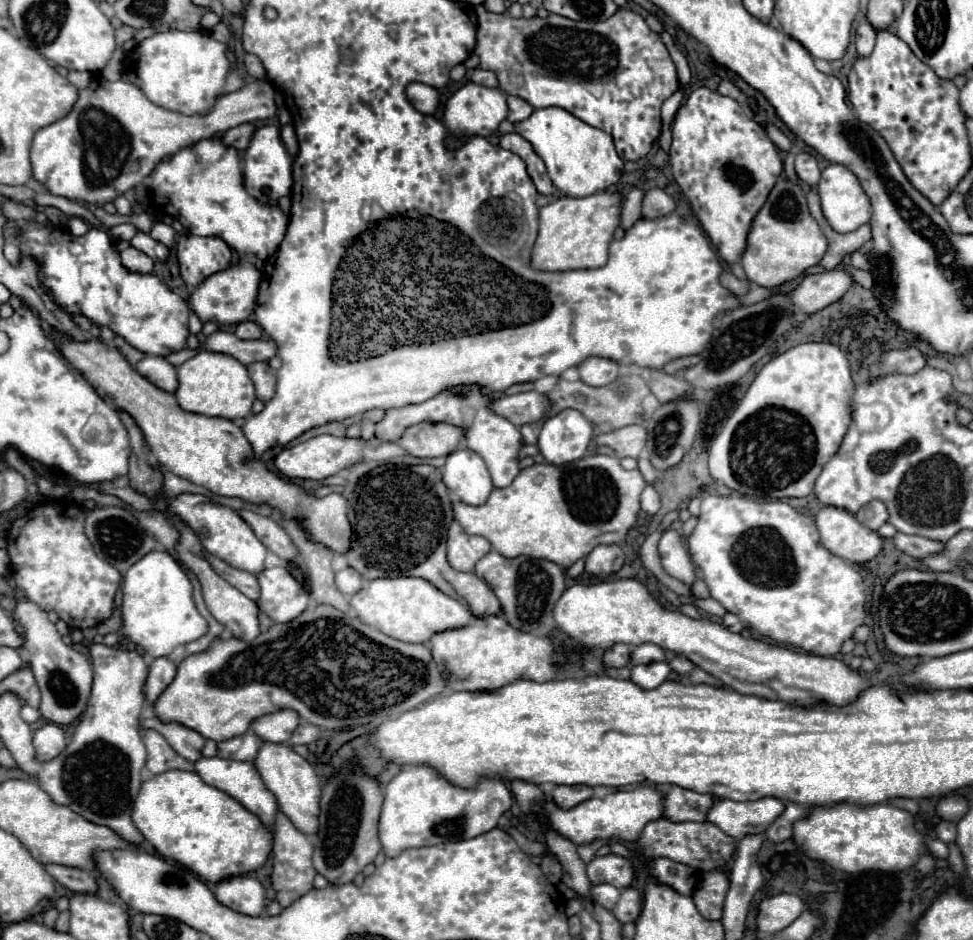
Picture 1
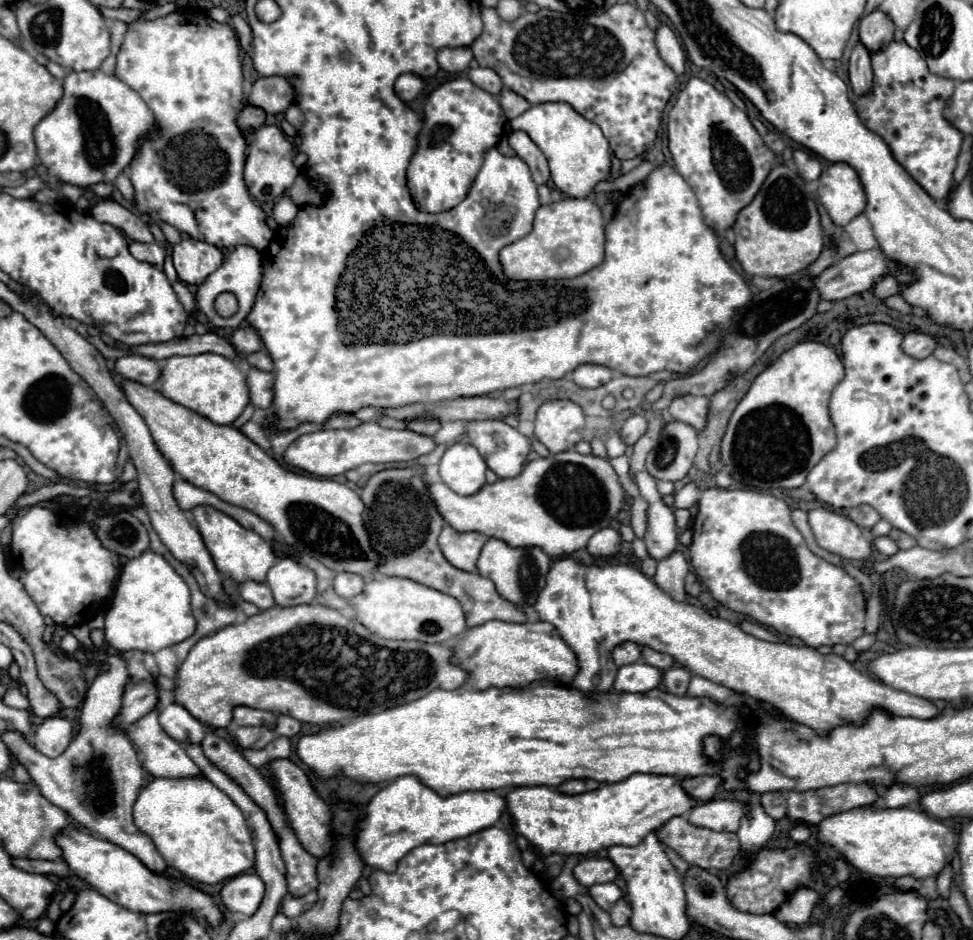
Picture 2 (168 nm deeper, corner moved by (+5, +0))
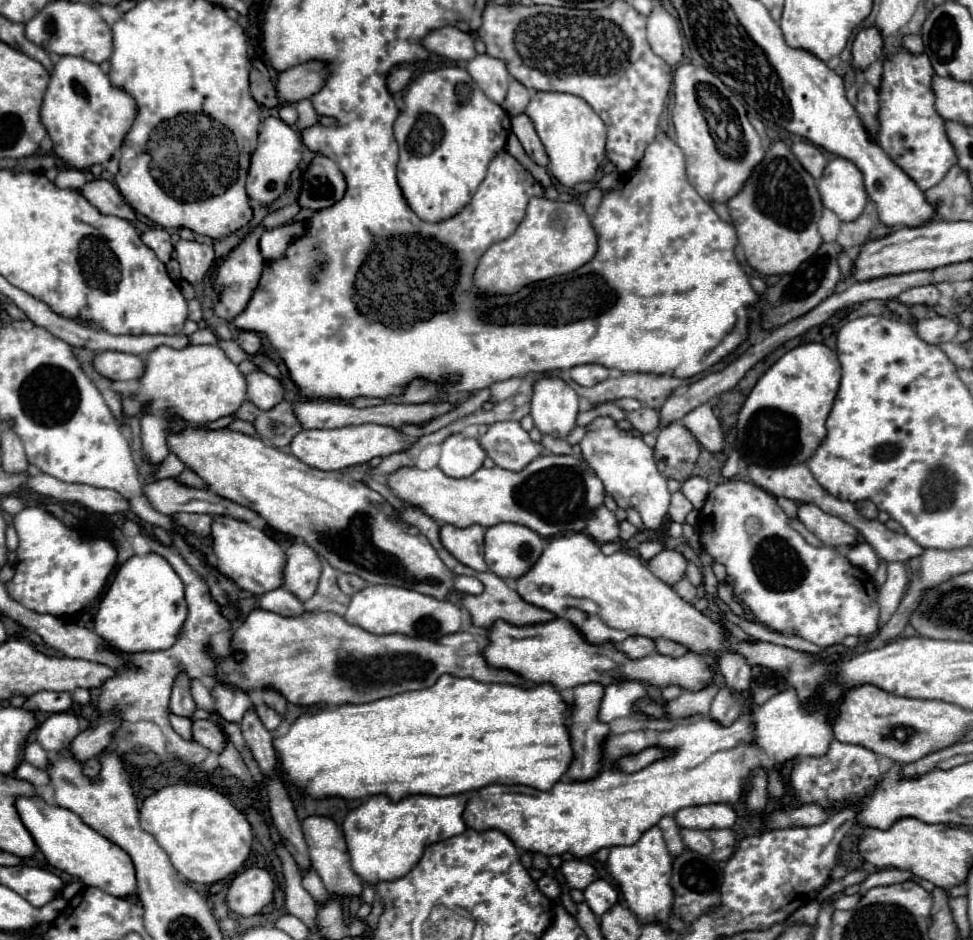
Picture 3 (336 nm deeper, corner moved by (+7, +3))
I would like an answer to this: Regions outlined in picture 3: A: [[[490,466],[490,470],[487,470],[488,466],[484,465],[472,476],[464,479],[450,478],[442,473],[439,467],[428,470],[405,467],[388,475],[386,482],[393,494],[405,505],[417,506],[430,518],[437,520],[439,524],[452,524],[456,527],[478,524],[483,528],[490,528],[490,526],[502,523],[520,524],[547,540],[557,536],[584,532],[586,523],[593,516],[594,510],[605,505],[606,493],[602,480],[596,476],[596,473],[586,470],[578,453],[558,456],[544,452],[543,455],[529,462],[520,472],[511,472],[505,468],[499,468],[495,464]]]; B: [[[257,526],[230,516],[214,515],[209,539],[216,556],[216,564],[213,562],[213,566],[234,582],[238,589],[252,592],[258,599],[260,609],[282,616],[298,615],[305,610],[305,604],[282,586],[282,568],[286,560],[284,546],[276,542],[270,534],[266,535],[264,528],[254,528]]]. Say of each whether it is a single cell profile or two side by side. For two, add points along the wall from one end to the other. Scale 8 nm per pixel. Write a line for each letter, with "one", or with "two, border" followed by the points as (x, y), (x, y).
A: one
B: two, border (281, 586), (279, 585), (264, 593), (255, 595)

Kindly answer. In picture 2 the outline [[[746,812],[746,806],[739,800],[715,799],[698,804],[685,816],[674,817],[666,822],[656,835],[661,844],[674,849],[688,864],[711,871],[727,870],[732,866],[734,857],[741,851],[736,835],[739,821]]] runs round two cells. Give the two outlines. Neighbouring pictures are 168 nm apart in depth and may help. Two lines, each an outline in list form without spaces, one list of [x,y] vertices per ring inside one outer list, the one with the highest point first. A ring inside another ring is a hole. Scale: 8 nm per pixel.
[[[715,799],[698,804],[685,818],[692,825],[716,832],[738,832],[746,806],[739,800]]]
[[[685,816],[670,819],[655,833],[661,844],[668,845],[669,848],[674,849],[690,866],[696,865],[701,867],[701,869],[709,869],[711,871],[727,870],[732,866],[734,857],[741,851],[736,832],[716,832],[712,831],[712,829],[697,827],[690,824]]]

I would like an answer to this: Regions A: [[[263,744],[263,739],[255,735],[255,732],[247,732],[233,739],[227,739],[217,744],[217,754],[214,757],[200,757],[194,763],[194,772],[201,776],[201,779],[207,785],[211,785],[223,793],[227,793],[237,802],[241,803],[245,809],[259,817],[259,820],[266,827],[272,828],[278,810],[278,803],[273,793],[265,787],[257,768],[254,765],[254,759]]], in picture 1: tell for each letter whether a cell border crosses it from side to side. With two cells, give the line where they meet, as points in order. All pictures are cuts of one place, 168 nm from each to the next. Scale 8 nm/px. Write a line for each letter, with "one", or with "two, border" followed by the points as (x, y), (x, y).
A: two, border (215, 756), (234, 760), (253, 762)

